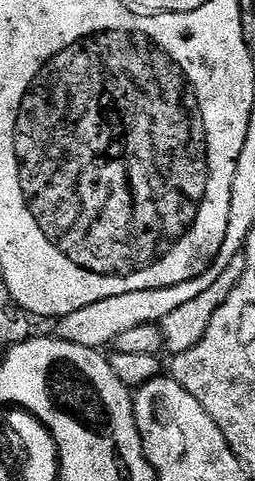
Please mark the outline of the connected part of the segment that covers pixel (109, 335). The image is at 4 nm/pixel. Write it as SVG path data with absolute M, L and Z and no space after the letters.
M222 247L211 261L209 268L196 278L189 279L188 282L180 282L176 286L157 287L156 290L132 290L132 294L116 294L116 298L104 298L100 302L92 302L92 306L72 310L72 314L63 316L57 321L56 335L60 340L76 342L85 348L105 349L105 344L113 345L124 330L134 330L141 324L157 325L169 319L180 306L195 301L206 290L210 290L228 269L233 267L237 254L238 251L234 248Z

